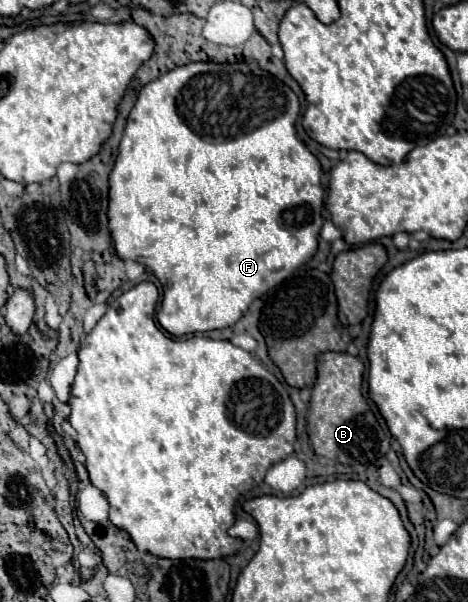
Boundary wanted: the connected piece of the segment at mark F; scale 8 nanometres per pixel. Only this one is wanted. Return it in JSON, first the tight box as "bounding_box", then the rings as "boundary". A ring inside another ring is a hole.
{"bounding_box":[107,63,323,337],"boundary":[[[191,63],[179,69],[167,71],[155,81],[147,83],[127,117],[127,125],[119,143],[119,155],[111,169],[109,177],[109,205],[107,205],[107,227],[111,233],[111,241],[115,245],[115,253],[123,261],[135,261],[145,265],[149,273],[153,273],[163,289],[165,297],[157,311],[159,325],[171,333],[173,337],[183,337],[189,333],[205,333],[213,329],[225,329],[235,325],[251,301],[261,297],[275,285],[279,285],[285,277],[289,277],[299,265],[309,261],[309,257],[317,251],[317,237],[323,225],[321,205],[323,205],[323,187],[321,187],[321,165],[315,155],[307,151],[307,147],[297,139],[295,119],[299,115],[297,95],[275,79],[271,73],[251,67],[247,63]],[[289,213],[289,229],[285,229],[283,217]]]}

